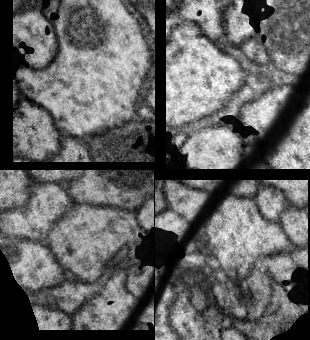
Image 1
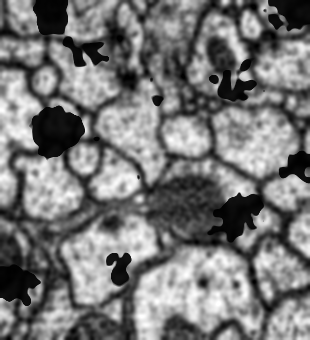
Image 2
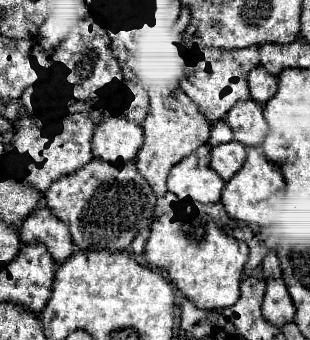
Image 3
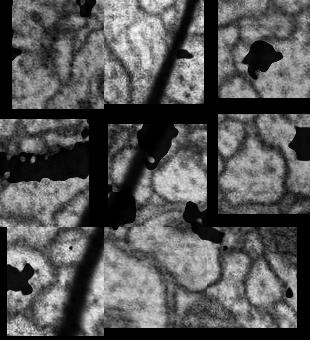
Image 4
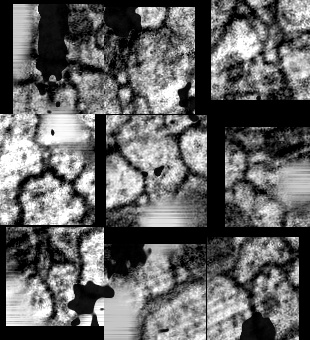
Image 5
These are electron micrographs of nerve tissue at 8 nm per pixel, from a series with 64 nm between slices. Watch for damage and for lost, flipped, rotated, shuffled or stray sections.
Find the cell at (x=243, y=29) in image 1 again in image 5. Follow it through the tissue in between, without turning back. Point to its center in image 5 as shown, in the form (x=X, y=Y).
(x=34, y=307)

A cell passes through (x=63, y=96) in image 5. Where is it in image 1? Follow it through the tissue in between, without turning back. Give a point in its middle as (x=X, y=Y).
(x=271, y=202)

